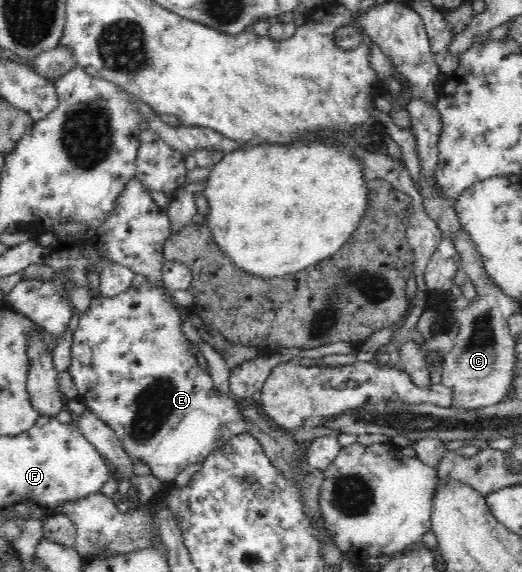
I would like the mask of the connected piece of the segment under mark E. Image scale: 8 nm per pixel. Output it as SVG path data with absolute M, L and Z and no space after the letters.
M148 280L138 285L136 288L127 289L125 293L119 293L117 297L93 296L88 308L79 316L78 326L73 333L73 343L71 348L71 364L68 372L73 376L79 397L84 400L86 407L90 409L99 419L102 419L113 431L127 452L131 456L133 465L141 461L151 468L151 473L163 482L173 481L183 469L201 463L215 448L225 445L231 437L240 433L248 433L249 421L241 413L241 401L230 394L217 394L213 386L213 380L209 372L199 368L194 353L191 352L191 342L182 332L181 309L177 309L177 304L172 298L173 290L167 289L164 285L151 285Z

